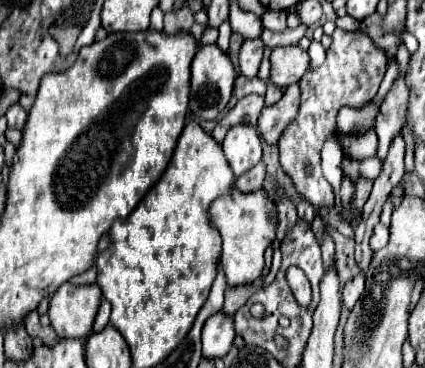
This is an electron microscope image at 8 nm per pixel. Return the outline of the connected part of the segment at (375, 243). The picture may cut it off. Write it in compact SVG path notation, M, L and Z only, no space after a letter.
M377 224L373 230L373 236L371 236L371 250L377 252L379 248L387 246L387 242L389 242L389 230L383 224Z

